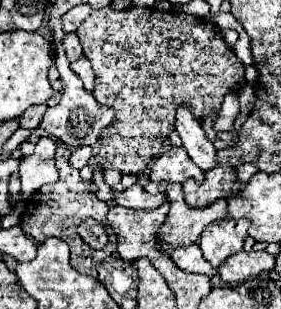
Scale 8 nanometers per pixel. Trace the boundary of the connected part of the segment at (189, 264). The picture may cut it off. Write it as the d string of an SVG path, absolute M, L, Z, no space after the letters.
M197 244L171 248L171 258L179 268L183 268L187 272L199 272L199 274L207 274L207 276L217 274L217 270L209 262L205 262L205 258L201 256L201 250Z

